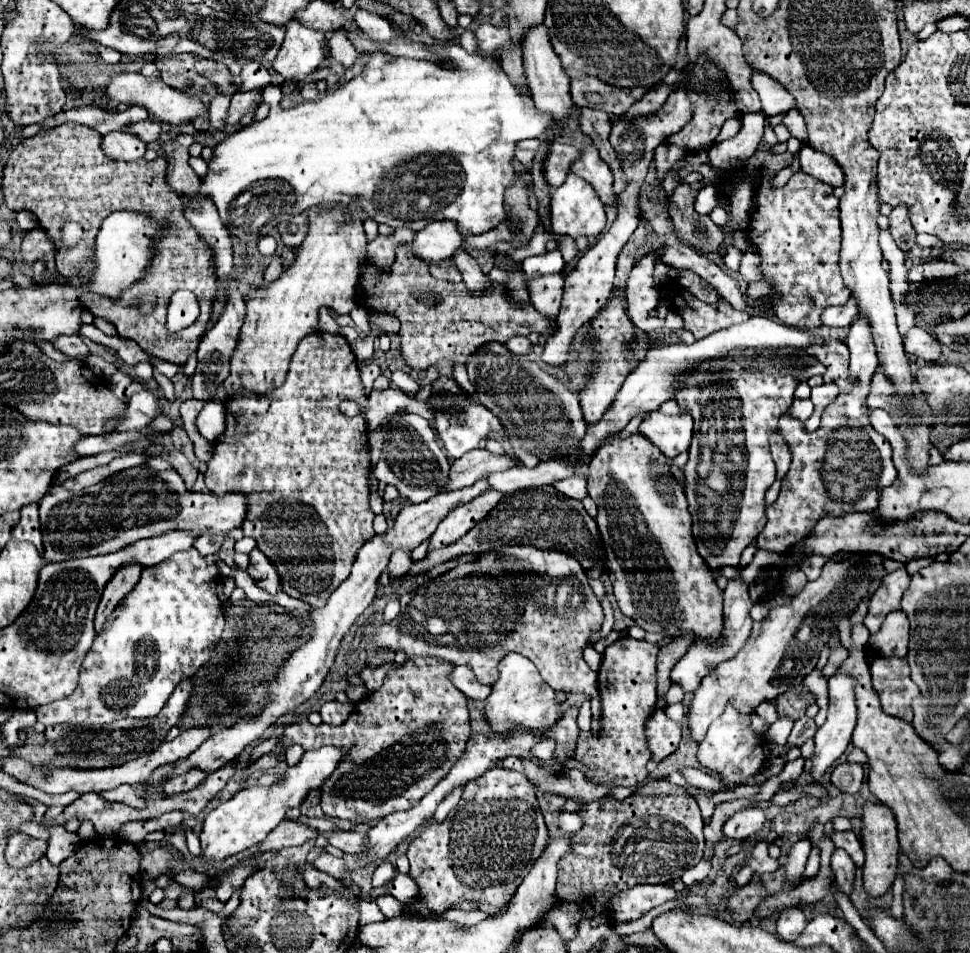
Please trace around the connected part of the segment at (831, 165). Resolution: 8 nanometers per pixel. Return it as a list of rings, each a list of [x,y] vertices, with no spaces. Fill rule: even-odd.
[[[804,145],[800,149],[798,161],[800,161],[800,169],[804,173],[816,177],[818,181],[822,181],[830,187],[838,187],[844,181],[844,175],[842,175],[842,169],[838,167],[838,163],[832,157],[824,155],[824,153],[818,153],[808,145]]]

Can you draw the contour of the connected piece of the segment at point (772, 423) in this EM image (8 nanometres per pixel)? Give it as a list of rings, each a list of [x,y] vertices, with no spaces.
[[[746,369],[732,385],[694,385],[676,393],[676,403],[694,417],[694,437],[688,449],[690,459],[684,467],[684,489],[692,515],[692,535],[696,539],[698,553],[710,569],[738,565],[744,547],[754,541],[766,525],[764,495],[776,479],[776,465],[770,453],[770,435],[778,431],[778,419],[788,411],[796,385],[798,379],[794,379],[790,373],[774,375],[766,371]]]

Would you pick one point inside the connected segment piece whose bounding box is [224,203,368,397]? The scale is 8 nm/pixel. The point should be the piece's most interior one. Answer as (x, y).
(326, 267)

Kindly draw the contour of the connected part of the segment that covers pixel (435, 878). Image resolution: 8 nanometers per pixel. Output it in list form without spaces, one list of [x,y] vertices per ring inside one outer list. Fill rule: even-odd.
[[[504,767],[490,769],[466,783],[460,803],[444,823],[424,827],[410,843],[410,877],[420,887],[418,903],[412,903],[412,909],[418,915],[442,913],[456,901],[472,899],[484,913],[494,913],[510,901],[546,843],[548,831],[534,785],[524,773]]]

